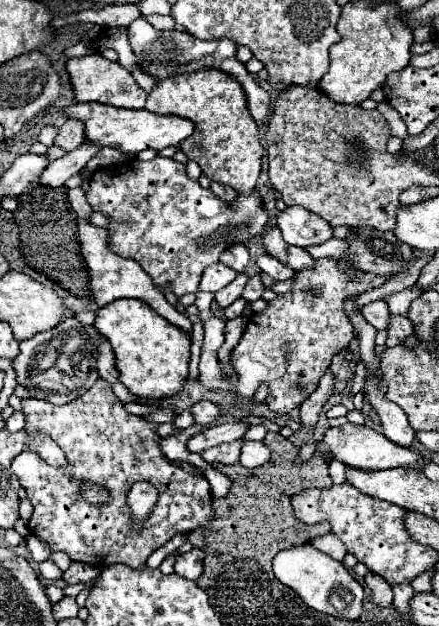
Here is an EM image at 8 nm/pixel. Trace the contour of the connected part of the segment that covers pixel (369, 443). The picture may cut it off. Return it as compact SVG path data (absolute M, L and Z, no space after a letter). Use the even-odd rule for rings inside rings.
M347 423L343 427L329 427L323 441L319 443L319 447L323 447L333 459L341 461L343 465L353 467L353 469L363 469L363 471L383 471L383 469L393 469L393 467L415 467L417 463L421 463L419 451L397 447L397 445L389 443L389 439L385 439L385 435L373 431L367 425Z

